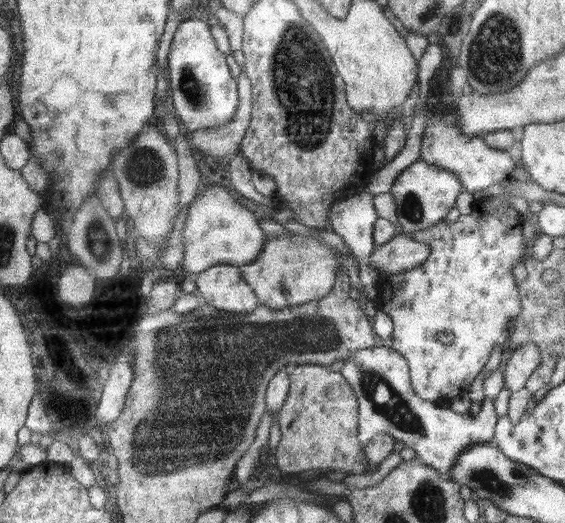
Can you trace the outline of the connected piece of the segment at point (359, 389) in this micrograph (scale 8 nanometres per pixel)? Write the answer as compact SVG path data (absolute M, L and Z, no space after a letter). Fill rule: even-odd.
M382 345L375 348L356 350L353 355L350 355L344 361L346 363L340 370L341 374L344 374L350 385L354 387L355 394L358 395L360 406L359 440L363 447L366 447L369 441L376 436L389 434L396 440L398 447L412 448L417 454L416 457L425 462L427 466L451 472L451 468L455 466L457 459L469 445L473 443L492 444L494 426L498 419L493 411L493 400L484 398L480 411L471 417L468 411L457 413L455 407L452 409L442 408L433 401L421 398L412 387L408 360L393 347L386 348Z

